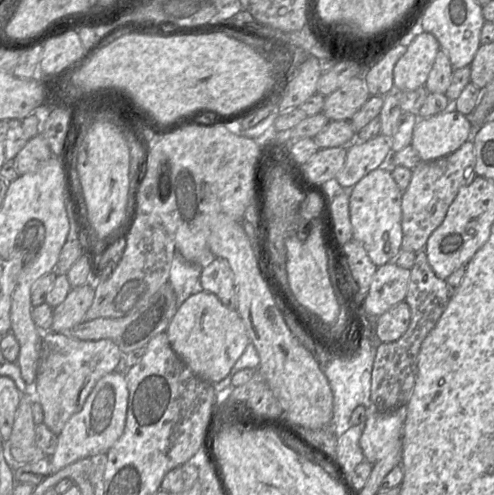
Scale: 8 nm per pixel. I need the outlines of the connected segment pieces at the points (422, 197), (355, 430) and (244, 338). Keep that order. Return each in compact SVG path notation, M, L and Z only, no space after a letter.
M469 139L453 153L440 159L422 161L412 169L411 181L403 192L401 201L402 250L417 253L425 248L429 236L445 219L459 190L469 185L477 176L475 164L474 144Z
M364 423L351 426L343 435L337 438L336 451L333 455L349 478L351 478L357 465L365 459L359 444L363 430Z
M202 291L191 295L184 301L172 318L165 333L176 355L188 368L203 380L216 384L223 380L231 371L234 364L242 356L250 343L245 325L236 310L226 307L213 293Z

